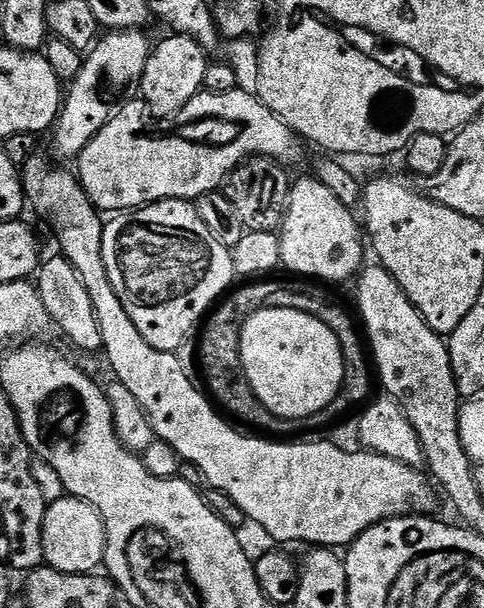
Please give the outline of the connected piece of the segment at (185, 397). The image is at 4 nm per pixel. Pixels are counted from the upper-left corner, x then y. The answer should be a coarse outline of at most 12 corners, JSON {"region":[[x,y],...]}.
{"region":[[50,155],[23,195],[81,274],[146,423],[283,544],[342,549],[427,514],[432,481],[327,440],[230,428],[133,326],[104,217]]}

